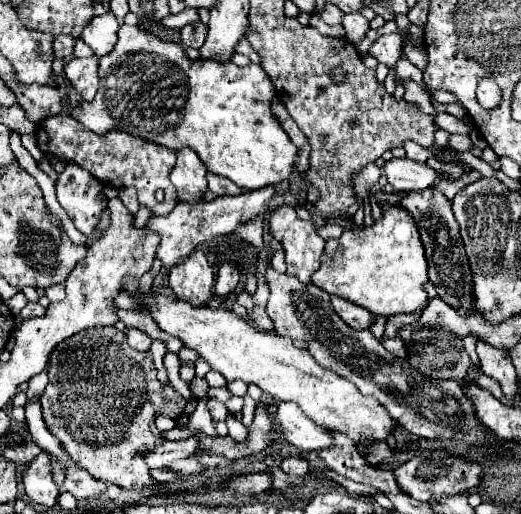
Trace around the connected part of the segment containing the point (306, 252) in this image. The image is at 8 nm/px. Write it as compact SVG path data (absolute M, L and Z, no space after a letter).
M289 205L277 207L269 217L269 231L279 239L287 253L287 273L303 283L311 283L311 275L319 269L325 241L315 235L311 221L303 221Z

